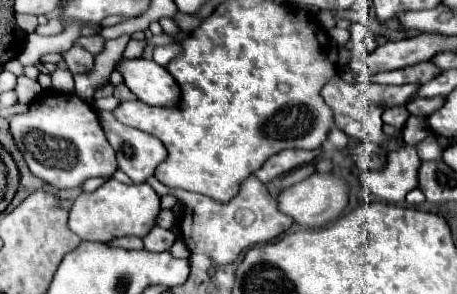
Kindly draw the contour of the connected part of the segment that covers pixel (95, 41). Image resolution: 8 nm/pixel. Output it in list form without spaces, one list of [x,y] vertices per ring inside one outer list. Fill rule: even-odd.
[[[81,36],[74,44],[84,47],[88,52],[92,52],[94,56],[104,50],[104,38],[102,36]]]

